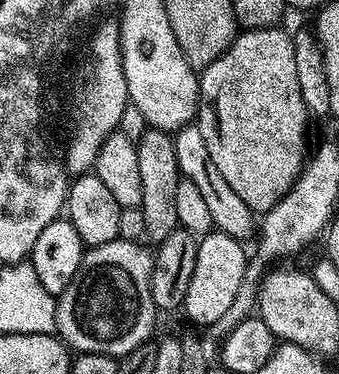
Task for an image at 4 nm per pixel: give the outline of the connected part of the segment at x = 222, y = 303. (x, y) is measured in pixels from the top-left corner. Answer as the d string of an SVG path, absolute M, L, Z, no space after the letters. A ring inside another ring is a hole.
M212 230L208 235L200 236L195 257L195 273L191 273L191 285L187 285L187 297L183 314L198 328L207 329L227 309L231 309L243 281L247 277L245 271L245 251L242 240L233 239L227 233Z

